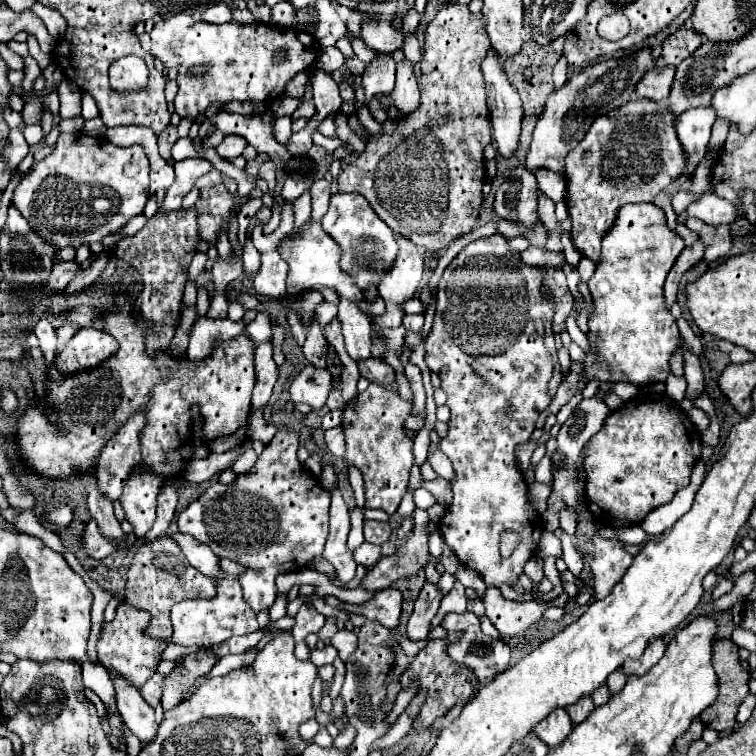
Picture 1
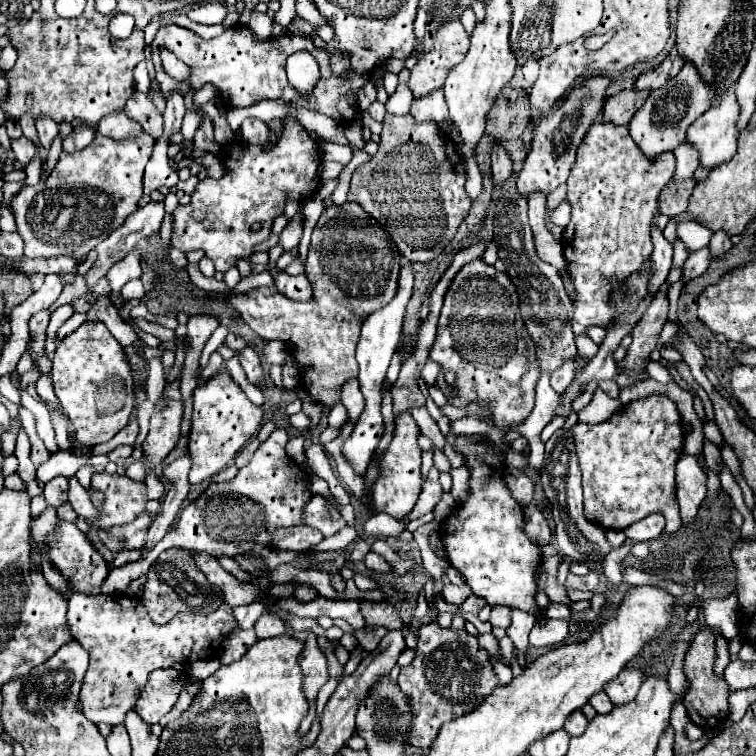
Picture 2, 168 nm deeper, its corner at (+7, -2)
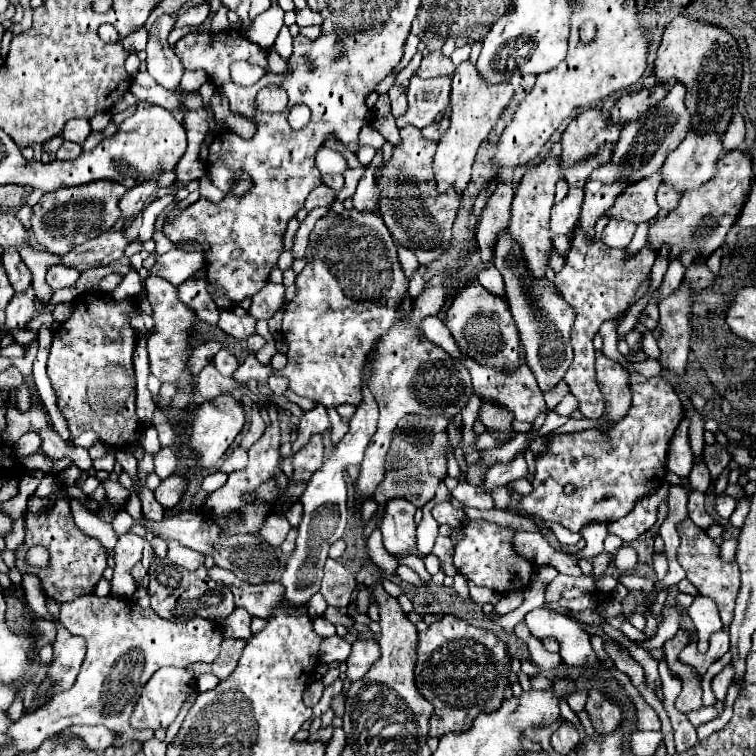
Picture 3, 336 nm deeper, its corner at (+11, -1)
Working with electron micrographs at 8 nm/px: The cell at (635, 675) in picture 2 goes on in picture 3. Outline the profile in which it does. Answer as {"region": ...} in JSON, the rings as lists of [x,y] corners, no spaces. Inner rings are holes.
{"region":[[[591,689],[587,693],[587,703],[585,703],[587,717],[593,725],[593,729],[601,735],[607,735],[615,731],[621,723],[621,707],[609,699],[605,699],[599,691]]]}

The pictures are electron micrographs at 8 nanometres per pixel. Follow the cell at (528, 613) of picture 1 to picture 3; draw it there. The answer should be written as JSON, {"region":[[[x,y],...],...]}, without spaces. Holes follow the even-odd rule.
{"region":[[[511,591],[511,593],[505,593],[505,595],[499,599],[499,603],[495,605],[495,609],[497,609],[501,615],[505,615],[505,613],[517,609],[521,603],[523,603],[523,591],[515,591],[515,593]]]}

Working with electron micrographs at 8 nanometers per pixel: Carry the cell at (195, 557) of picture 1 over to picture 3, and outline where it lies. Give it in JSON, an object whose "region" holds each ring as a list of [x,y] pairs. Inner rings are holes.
{"region":[[[213,567],[209,571],[209,577],[213,577],[217,583],[229,585],[229,589],[235,595],[235,605],[245,607],[253,617],[267,619],[269,611],[283,603],[283,587],[281,587],[281,583],[249,585],[245,581],[239,581],[233,573],[229,573],[225,569],[219,569],[219,567]]]}

